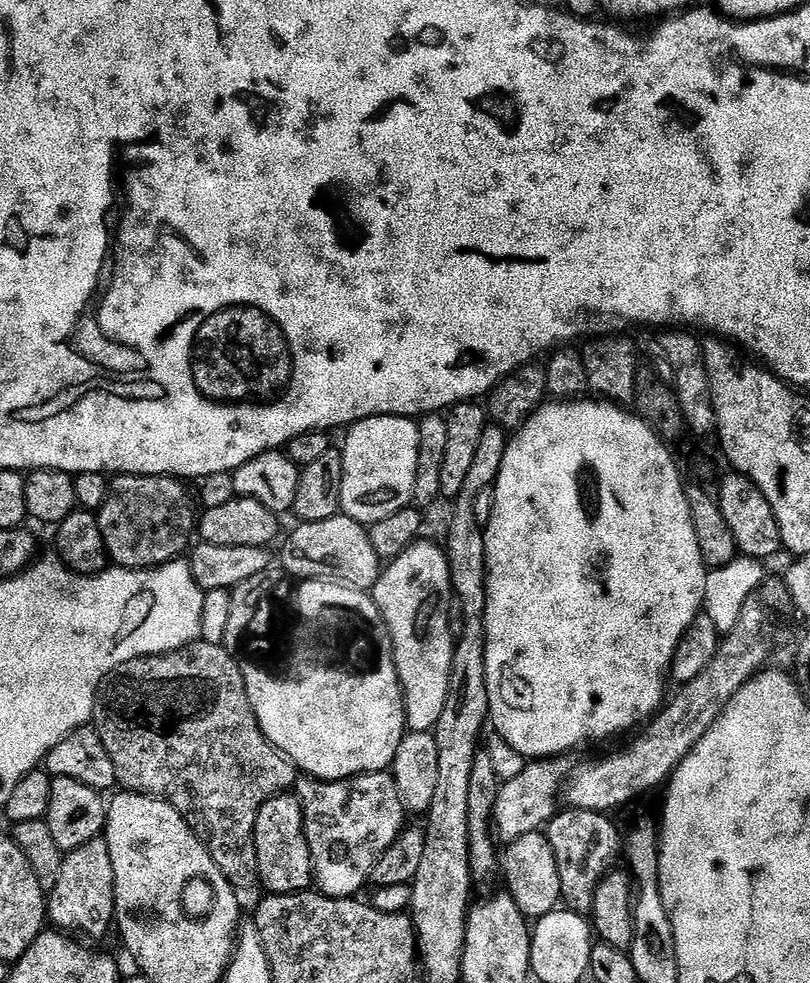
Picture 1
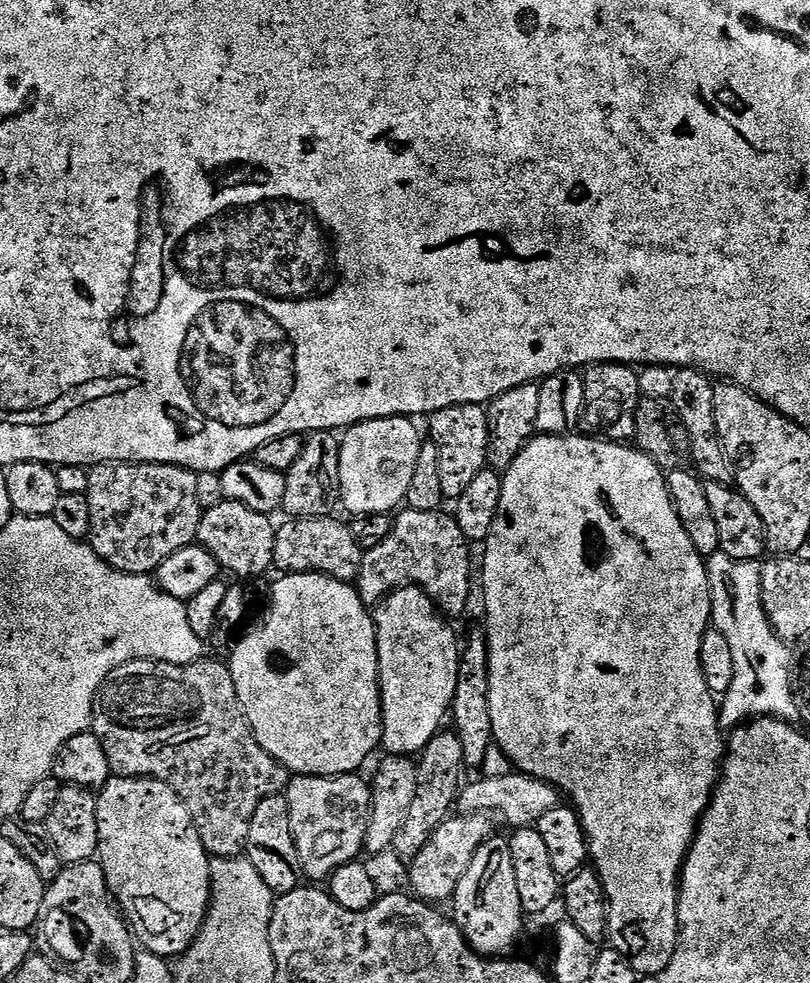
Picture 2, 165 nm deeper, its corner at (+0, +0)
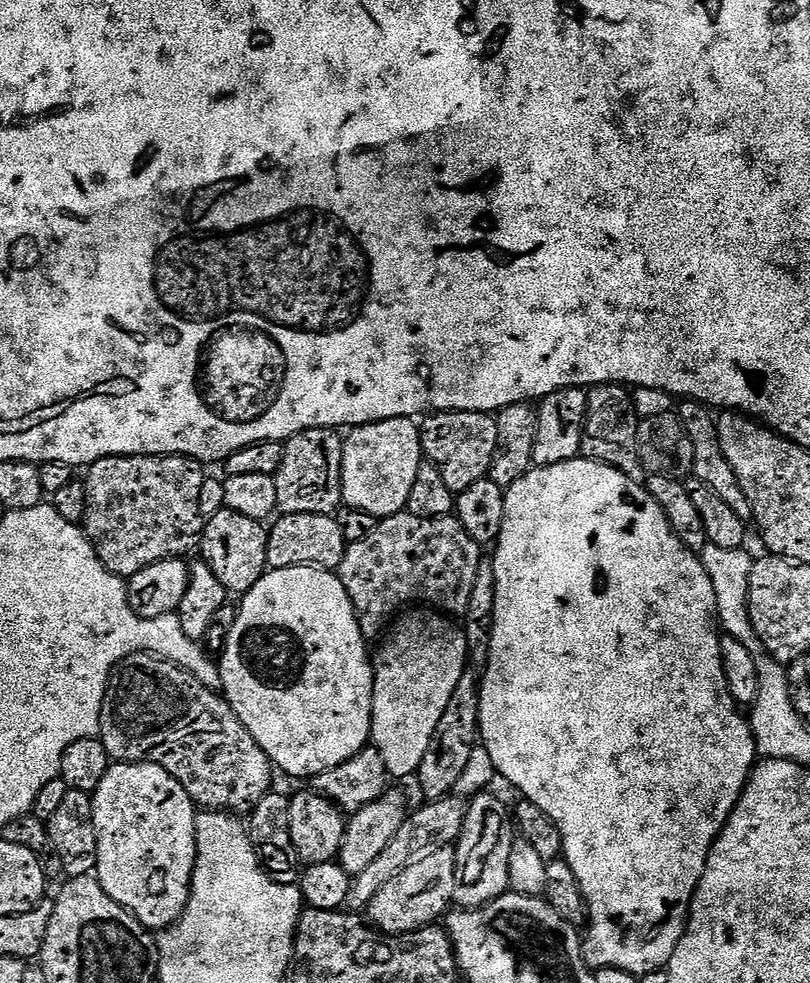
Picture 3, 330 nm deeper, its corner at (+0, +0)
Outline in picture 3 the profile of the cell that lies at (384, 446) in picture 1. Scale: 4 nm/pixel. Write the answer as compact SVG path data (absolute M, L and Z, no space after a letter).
M415 419L379 420L377 424L361 424L351 429L342 454L343 503L377 518L405 511L421 459L420 430Z

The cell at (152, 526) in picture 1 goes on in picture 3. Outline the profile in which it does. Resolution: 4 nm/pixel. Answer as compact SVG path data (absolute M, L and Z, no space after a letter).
M107 456L94 462L83 477L85 488L84 535L94 546L102 566L115 576L130 578L154 562L187 557L204 535L206 517L200 513L198 497L206 478L201 461L188 456Z

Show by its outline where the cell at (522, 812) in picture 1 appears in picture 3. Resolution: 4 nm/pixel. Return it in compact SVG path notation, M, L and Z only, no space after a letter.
M451 847L439 848L434 854L430 854L430 858L422 858L418 866L410 866L410 870L386 882L386 886L382 886L382 890L378 890L376 897L369 902L367 919L381 933L389 936L403 936L435 925L439 921L436 919L440 915L443 917L453 907L457 867L458 857L455 851Z

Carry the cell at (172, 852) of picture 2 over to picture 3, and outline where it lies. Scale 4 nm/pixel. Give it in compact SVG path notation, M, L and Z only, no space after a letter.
M113 763L91 793L98 834L95 877L143 928L172 927L186 910L196 869L196 803L157 764Z

